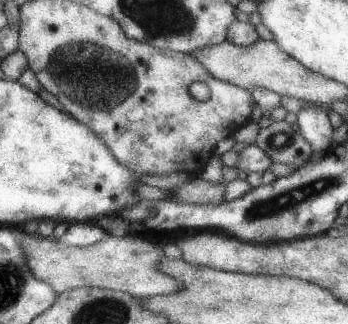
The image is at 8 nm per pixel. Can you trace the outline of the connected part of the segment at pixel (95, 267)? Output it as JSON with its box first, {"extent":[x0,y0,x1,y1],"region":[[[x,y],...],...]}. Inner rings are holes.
{"extent":[19,233,180,299],"region":[[[19,233],[20,249],[23,251],[31,274],[47,283],[58,295],[69,289],[97,287],[121,291],[142,299],[155,295],[169,294],[180,287],[179,282],[158,269],[162,253],[159,248],[137,238],[137,236],[109,237],[84,247],[63,245],[57,239],[38,234]]]}

